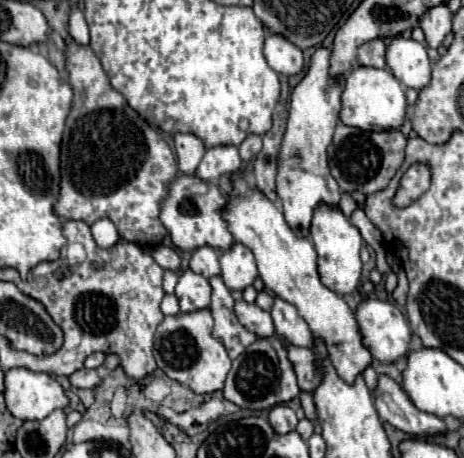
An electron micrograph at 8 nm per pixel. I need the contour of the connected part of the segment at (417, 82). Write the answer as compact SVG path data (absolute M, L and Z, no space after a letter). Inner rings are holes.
M391 38L385 58L395 78L409 88L419 90L431 78L431 60L427 56L427 50L413 38Z

